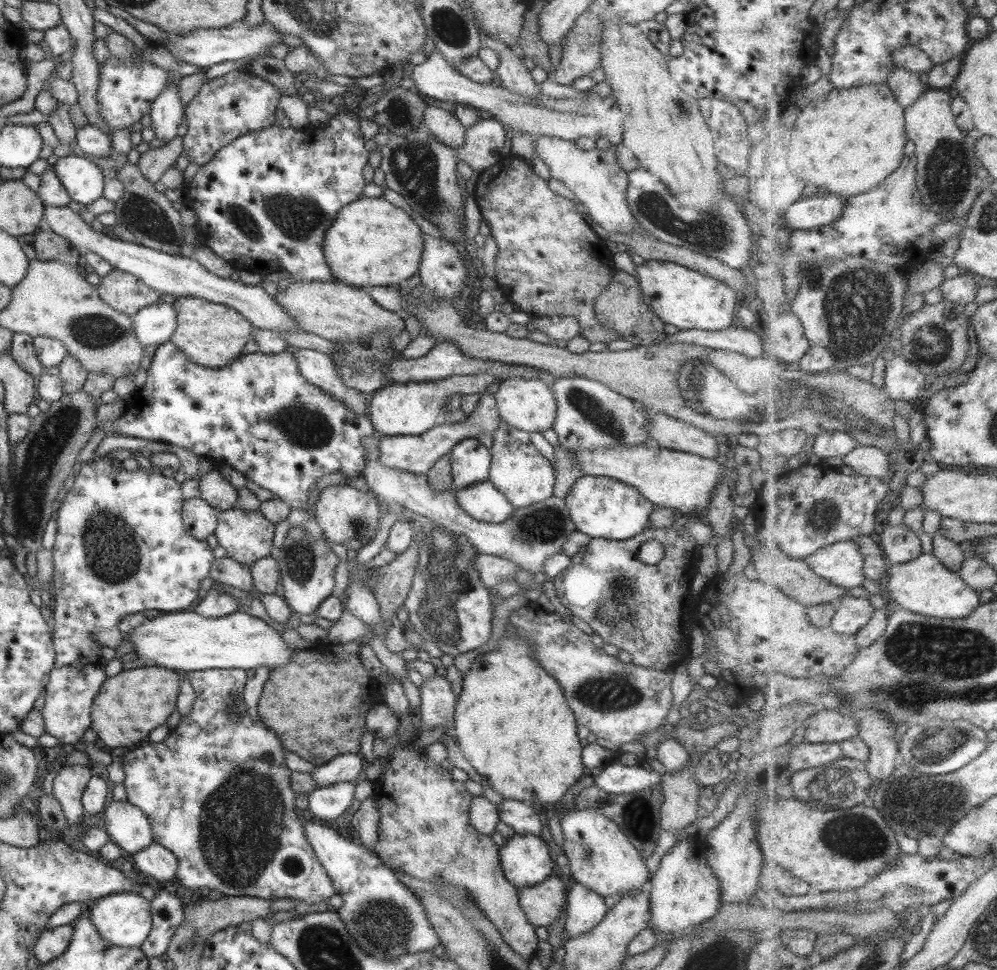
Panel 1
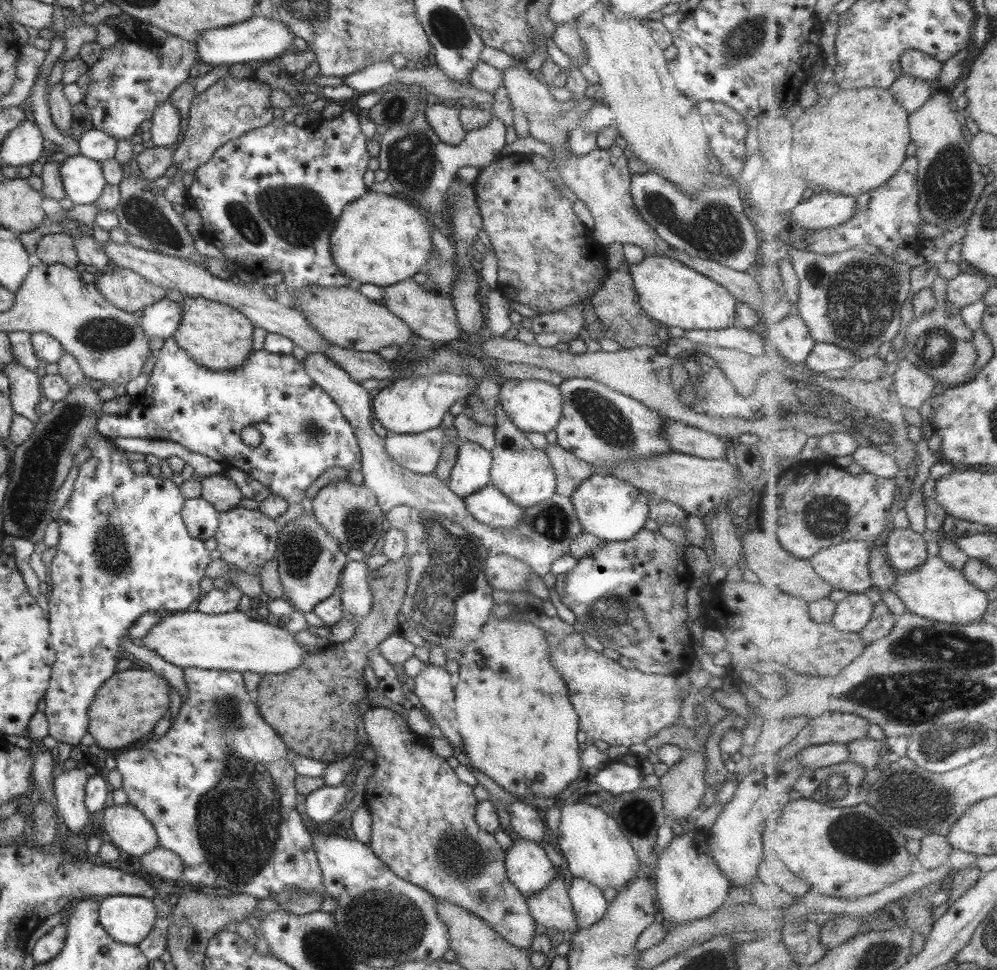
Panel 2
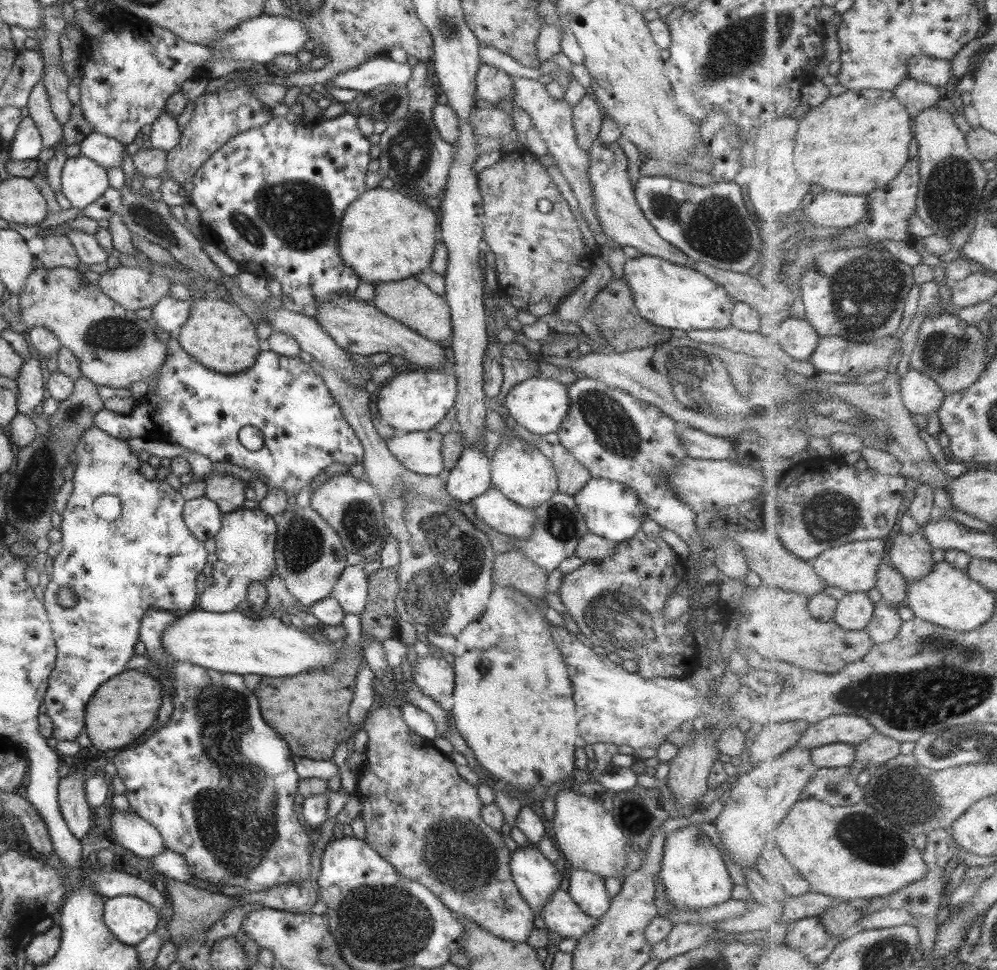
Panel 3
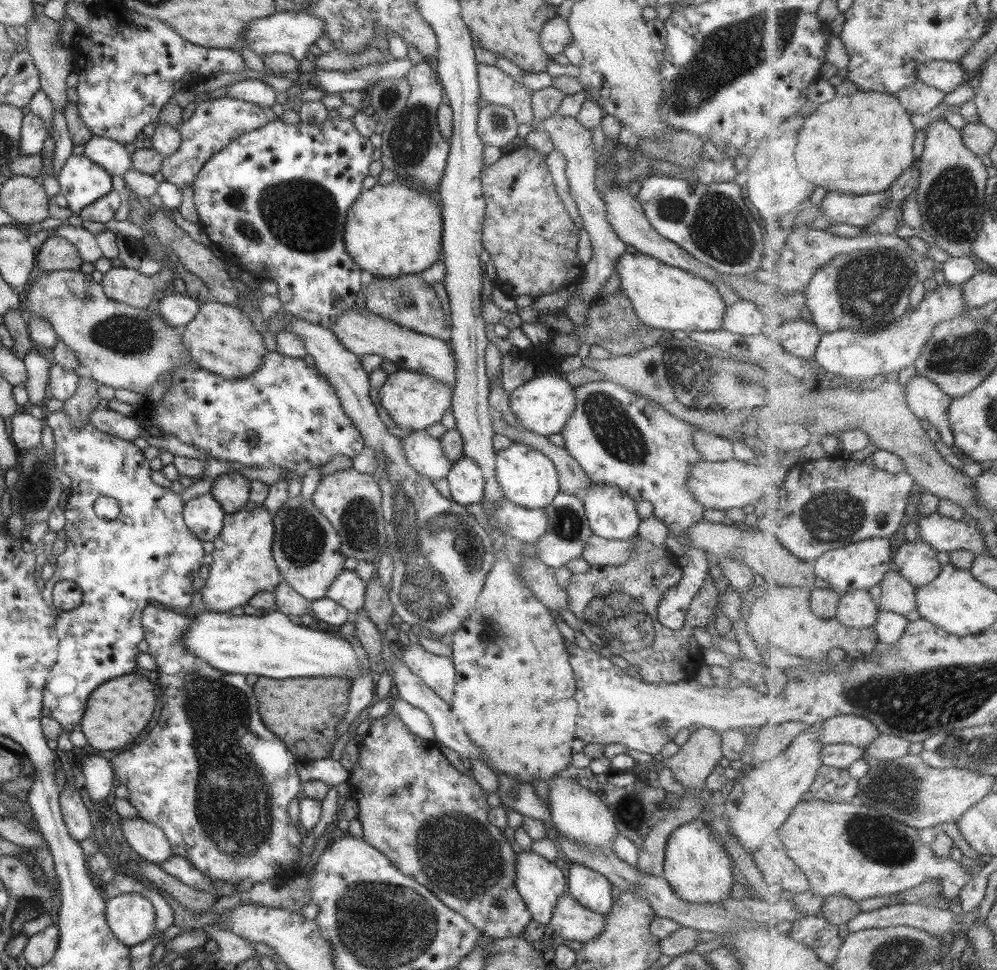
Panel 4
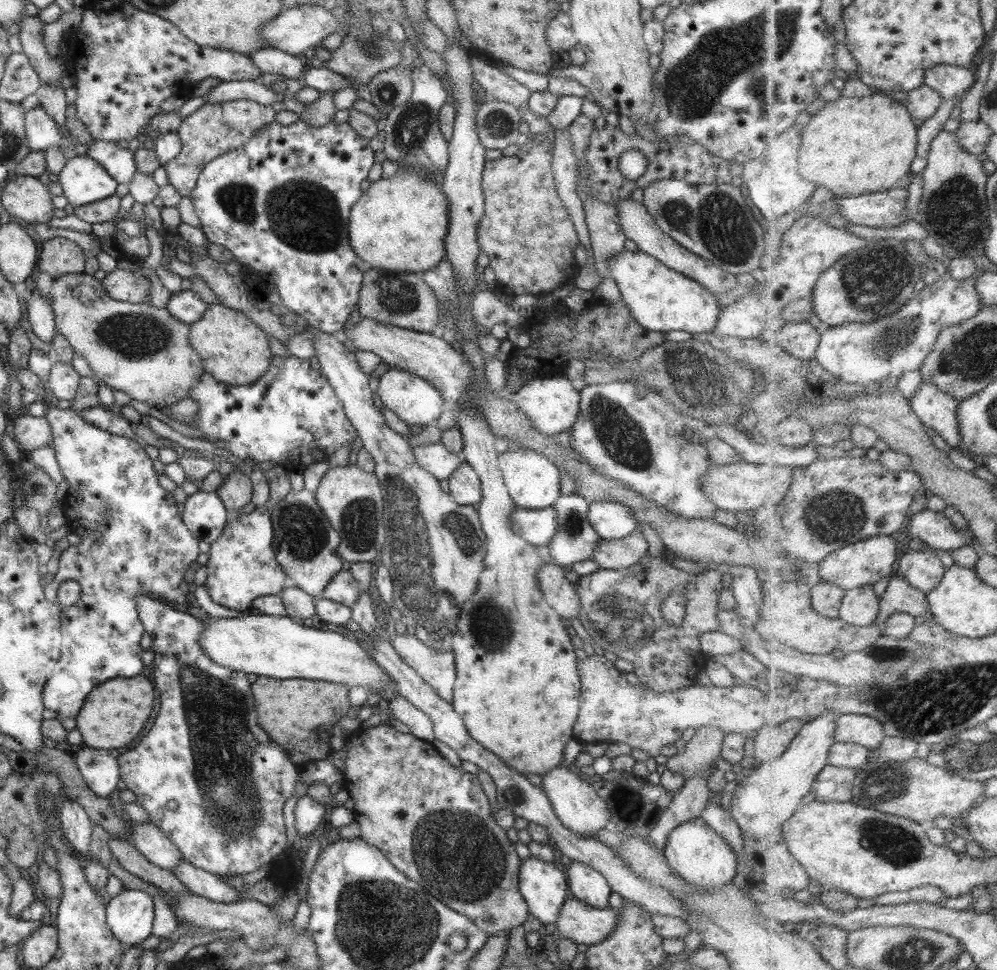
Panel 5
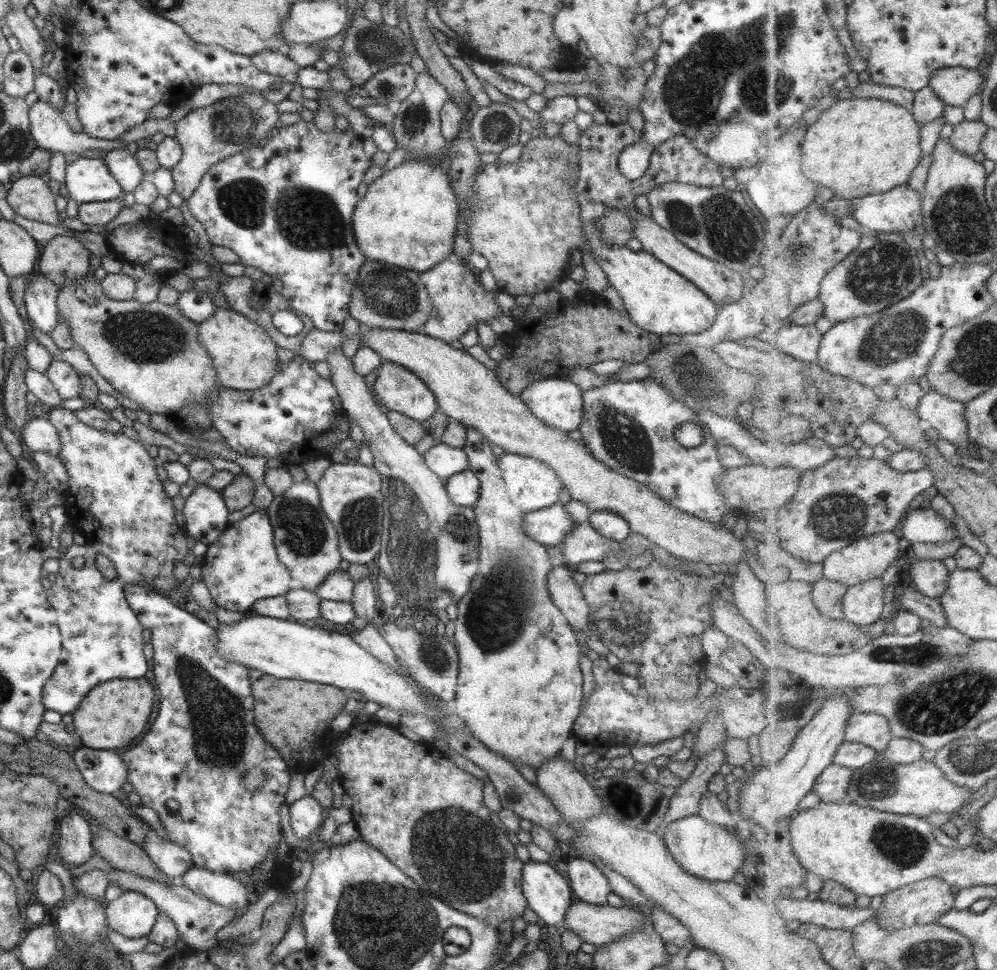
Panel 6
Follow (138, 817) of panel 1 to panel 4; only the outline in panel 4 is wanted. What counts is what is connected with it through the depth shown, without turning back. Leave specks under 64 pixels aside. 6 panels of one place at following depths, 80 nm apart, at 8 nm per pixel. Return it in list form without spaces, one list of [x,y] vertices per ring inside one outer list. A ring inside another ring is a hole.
[[[138,817],[121,818],[120,822],[120,834],[123,835],[123,841],[143,861],[159,864],[173,855],[169,841],[165,839],[160,828],[154,824],[145,822]]]

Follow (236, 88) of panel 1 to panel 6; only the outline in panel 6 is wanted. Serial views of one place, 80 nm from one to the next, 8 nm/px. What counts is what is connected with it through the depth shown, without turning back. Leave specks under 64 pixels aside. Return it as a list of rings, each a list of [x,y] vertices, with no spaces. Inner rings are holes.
[[[253,92],[239,97],[225,98],[197,110],[190,110],[183,119],[174,123],[174,138],[182,154],[170,170],[174,184],[172,189],[186,201],[197,188],[201,176],[211,166],[233,154],[263,144],[263,140],[276,130],[279,120],[280,115],[276,106]]]

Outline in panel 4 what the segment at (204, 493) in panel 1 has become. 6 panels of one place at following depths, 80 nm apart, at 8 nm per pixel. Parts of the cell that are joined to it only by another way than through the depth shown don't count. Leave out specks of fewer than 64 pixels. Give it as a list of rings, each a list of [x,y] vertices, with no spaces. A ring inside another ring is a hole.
[[[237,472],[221,473],[213,479],[209,493],[219,503],[223,512],[234,513],[248,501],[248,482]]]

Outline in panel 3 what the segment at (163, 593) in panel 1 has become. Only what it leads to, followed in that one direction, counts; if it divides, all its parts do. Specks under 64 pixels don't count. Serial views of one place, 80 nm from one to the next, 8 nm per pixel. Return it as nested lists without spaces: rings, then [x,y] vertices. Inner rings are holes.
[[[91,427],[88,428],[79,437],[79,440],[74,444],[74,449],[72,454],[70,454],[70,462],[77,462],[76,469],[73,471],[72,482],[73,490],[69,498],[67,499],[64,510],[61,512],[61,521],[59,524],[60,530],[60,542],[59,554],[53,559],[53,564],[51,564],[51,580],[45,587],[43,592],[43,606],[47,617],[49,618],[49,625],[51,625],[51,633],[53,633],[53,640],[56,646],[56,659],[53,663],[53,670],[48,676],[48,685],[43,696],[42,703],[45,706],[45,714],[52,724],[52,737],[55,740],[75,740],[81,732],[83,732],[83,706],[87,704],[87,700],[93,696],[93,692],[97,690],[99,684],[103,684],[108,678],[123,672],[126,666],[125,663],[135,654],[133,645],[138,641],[137,632],[139,632],[140,621],[143,615],[145,615],[146,609],[157,609],[161,611],[173,611],[173,610],[193,610],[194,602],[197,601],[199,596],[200,587],[199,581],[201,576],[201,569],[206,562],[206,551],[203,547],[203,543],[197,540],[185,526],[183,522],[181,513],[183,508],[183,497],[180,495],[178,490],[173,489],[169,486],[165,480],[161,479],[145,479],[139,474],[139,467],[141,461],[137,459],[137,453],[129,448],[129,445],[124,440],[119,440],[105,434],[102,430],[98,428]],[[99,494],[113,494],[117,496],[120,502],[120,513],[115,520],[111,522],[105,522],[105,520],[99,520],[93,510],[91,510],[91,502],[93,498],[97,498]],[[59,589],[71,589],[73,595],[75,595],[75,603],[69,608],[63,608],[60,604],[55,602],[55,597],[57,597],[57,591]]]

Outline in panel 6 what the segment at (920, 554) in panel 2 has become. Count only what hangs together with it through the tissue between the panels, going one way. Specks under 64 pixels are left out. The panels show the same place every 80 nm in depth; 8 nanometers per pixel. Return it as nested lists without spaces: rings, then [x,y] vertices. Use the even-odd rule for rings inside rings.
[[[917,559],[908,569],[913,585],[922,594],[937,600],[945,596],[951,574],[943,562]]]

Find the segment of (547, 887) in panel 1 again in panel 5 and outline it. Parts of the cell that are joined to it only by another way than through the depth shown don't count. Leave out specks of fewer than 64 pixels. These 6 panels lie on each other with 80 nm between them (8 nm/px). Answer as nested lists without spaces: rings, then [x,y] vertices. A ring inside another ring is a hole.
[[[569,897],[559,908],[554,924],[560,938],[588,947],[601,942],[613,930],[617,913],[609,906],[593,908]]]

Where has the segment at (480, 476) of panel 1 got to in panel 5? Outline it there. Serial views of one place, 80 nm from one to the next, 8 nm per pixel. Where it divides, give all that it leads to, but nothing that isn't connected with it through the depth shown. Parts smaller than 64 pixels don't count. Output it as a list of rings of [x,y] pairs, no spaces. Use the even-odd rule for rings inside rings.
[[[465,461],[448,476],[448,494],[461,506],[477,504],[481,498],[480,480],[477,473]]]

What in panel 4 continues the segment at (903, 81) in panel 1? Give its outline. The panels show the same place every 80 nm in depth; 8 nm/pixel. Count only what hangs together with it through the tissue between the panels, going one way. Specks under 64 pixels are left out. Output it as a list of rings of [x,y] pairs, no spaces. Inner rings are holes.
[[[919,79],[915,84],[905,86],[897,96],[901,105],[911,114],[924,115],[933,112],[939,104],[944,102],[947,95]]]

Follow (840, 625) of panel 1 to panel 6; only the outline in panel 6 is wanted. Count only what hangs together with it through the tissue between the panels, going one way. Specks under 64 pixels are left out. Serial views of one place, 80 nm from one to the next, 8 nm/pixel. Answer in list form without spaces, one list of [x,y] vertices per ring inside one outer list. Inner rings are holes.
[[[879,578],[849,588],[843,604],[845,619],[861,627],[875,624],[885,608],[885,593],[883,580]]]

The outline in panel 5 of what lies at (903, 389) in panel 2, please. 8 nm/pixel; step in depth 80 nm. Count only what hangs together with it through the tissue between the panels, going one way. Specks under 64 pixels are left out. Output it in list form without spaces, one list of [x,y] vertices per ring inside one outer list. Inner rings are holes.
[[[925,380],[915,396],[910,398],[910,403],[925,426],[931,427],[950,448],[959,449],[962,439],[958,426],[959,399],[953,398],[936,384]]]

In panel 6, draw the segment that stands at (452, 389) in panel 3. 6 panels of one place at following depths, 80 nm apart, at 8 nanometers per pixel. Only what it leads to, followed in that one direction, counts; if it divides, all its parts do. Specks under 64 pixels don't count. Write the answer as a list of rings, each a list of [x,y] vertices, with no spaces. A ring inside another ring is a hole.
[[[385,360],[377,370],[371,392],[388,410],[422,424],[439,409],[435,395],[413,373]]]

